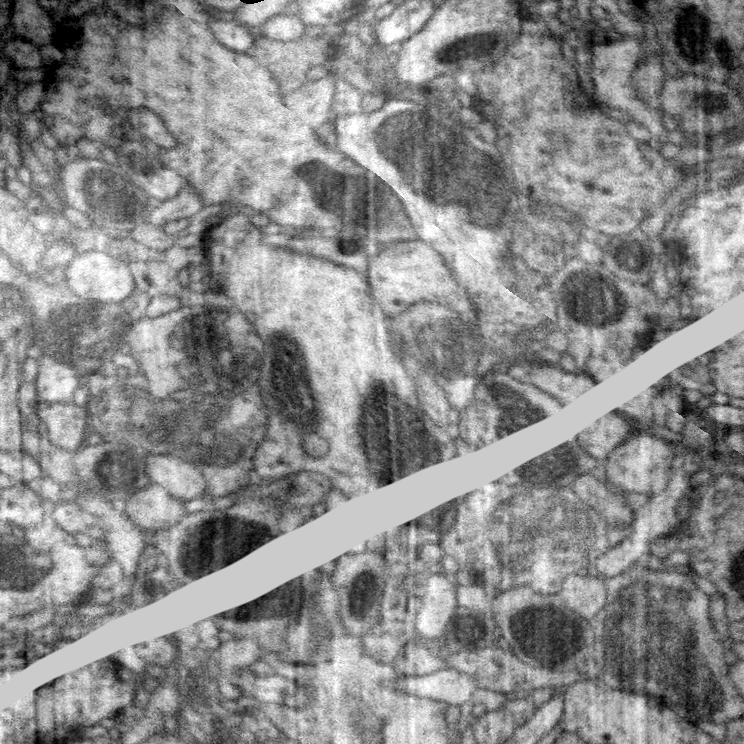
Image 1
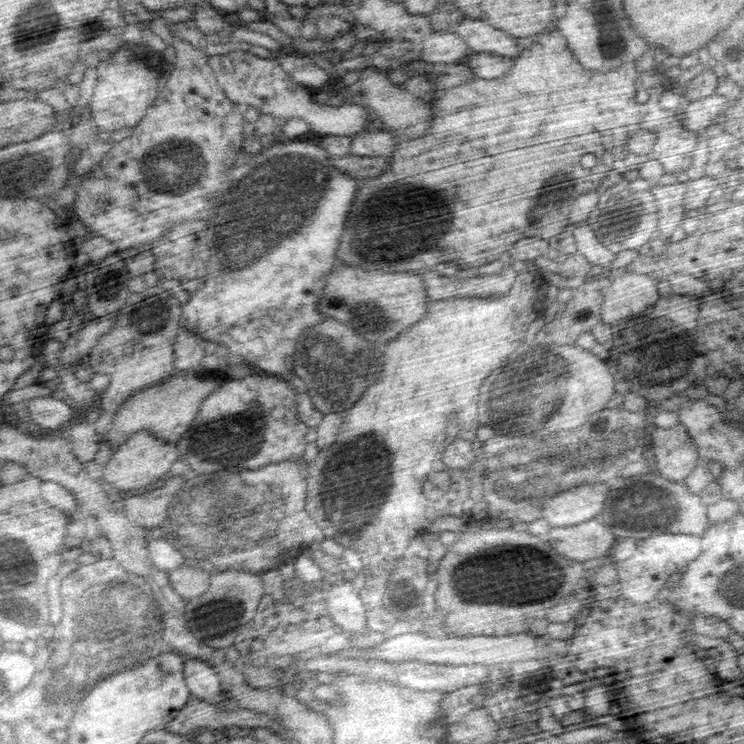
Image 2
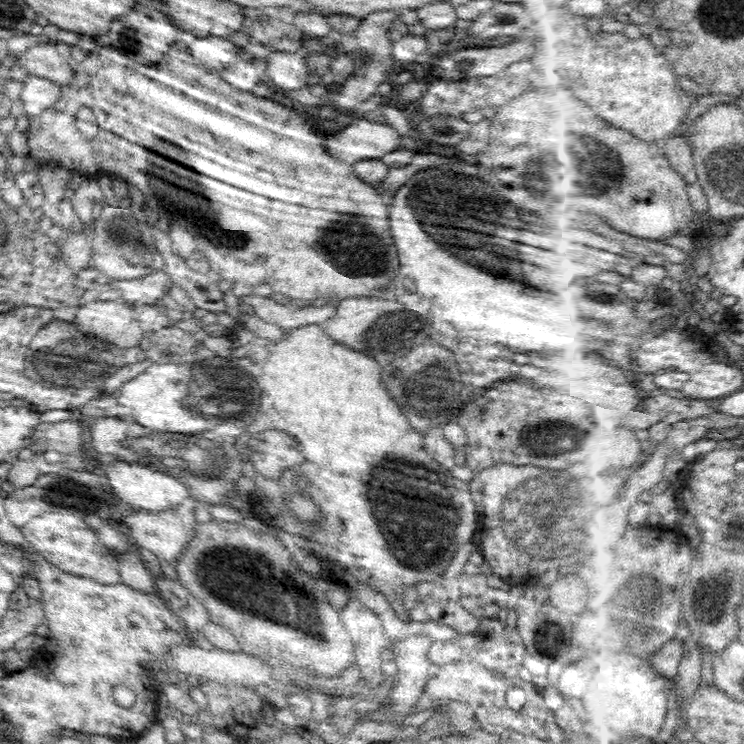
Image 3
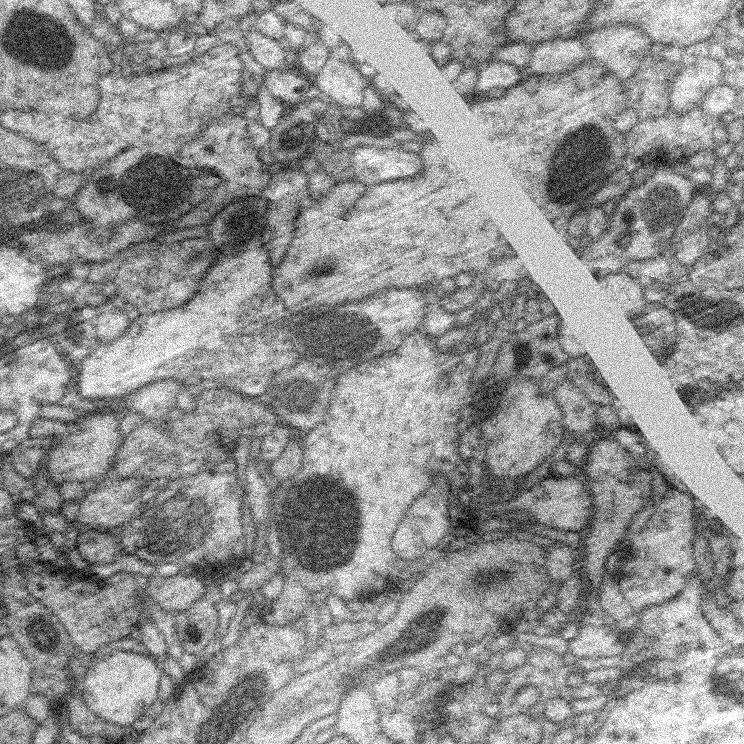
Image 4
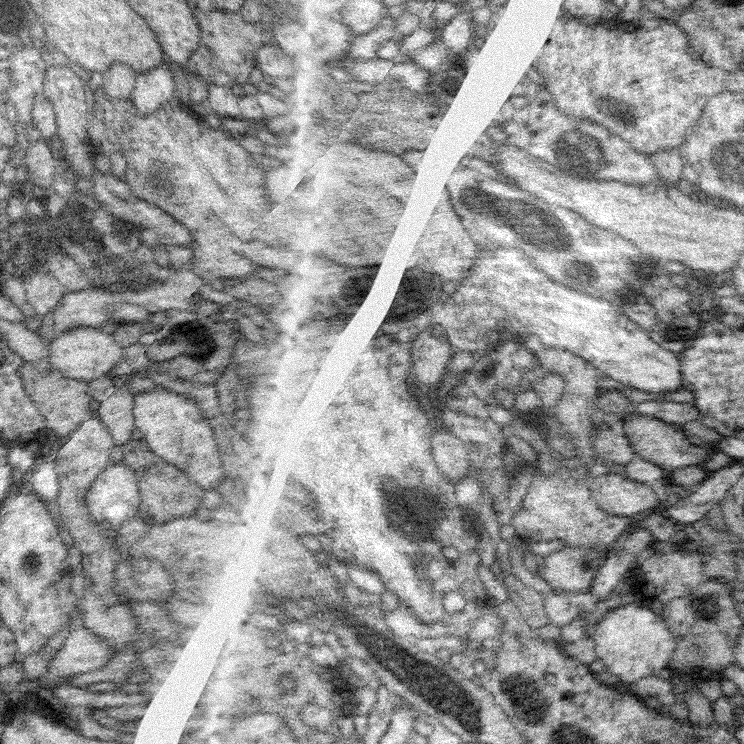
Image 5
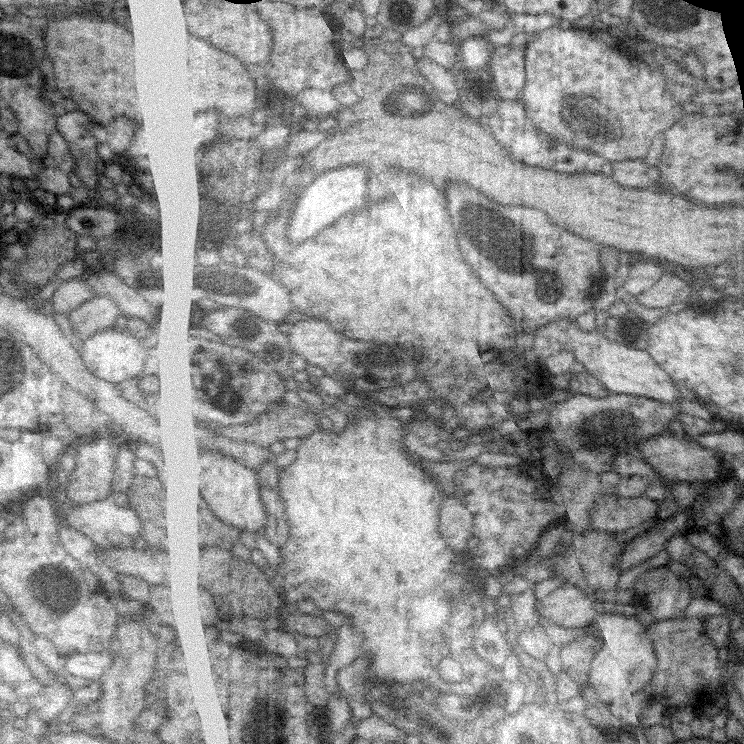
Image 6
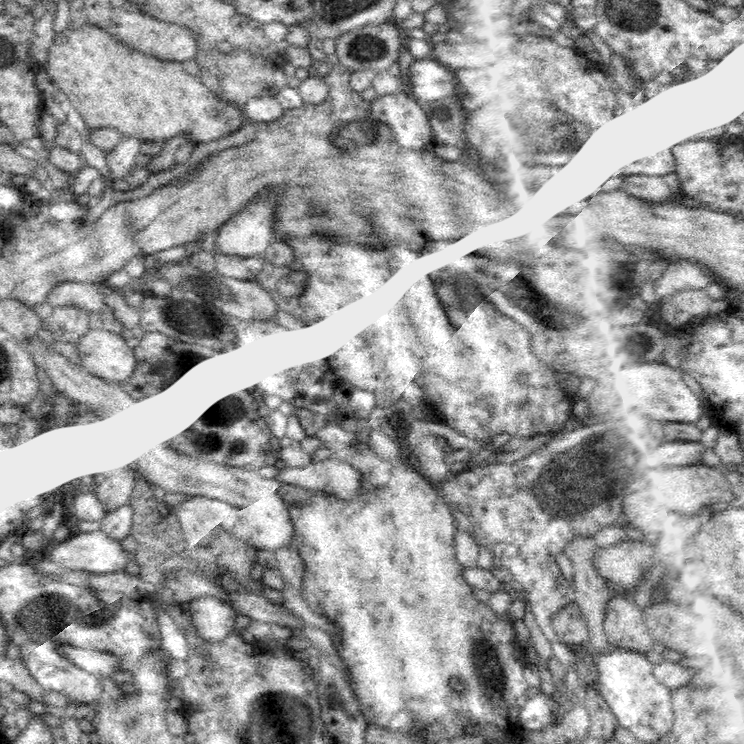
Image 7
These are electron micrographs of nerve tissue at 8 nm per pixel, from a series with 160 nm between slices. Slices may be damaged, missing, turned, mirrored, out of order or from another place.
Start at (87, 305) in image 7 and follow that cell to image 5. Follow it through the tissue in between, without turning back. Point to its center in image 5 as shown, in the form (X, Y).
(44, 295)

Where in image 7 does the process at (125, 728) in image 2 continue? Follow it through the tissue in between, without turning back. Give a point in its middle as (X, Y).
(641, 703)

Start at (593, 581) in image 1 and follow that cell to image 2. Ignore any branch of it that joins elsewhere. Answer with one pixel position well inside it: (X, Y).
(189, 582)

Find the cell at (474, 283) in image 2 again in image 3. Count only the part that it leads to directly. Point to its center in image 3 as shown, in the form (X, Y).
(287, 317)

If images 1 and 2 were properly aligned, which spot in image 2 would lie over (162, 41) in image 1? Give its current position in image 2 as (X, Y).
(589, 59)

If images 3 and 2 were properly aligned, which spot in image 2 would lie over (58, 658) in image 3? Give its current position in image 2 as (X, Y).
(705, 682)

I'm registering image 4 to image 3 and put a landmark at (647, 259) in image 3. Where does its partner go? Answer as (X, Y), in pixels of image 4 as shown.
(92, 272)

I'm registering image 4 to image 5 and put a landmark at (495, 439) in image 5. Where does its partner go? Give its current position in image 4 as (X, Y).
(243, 469)

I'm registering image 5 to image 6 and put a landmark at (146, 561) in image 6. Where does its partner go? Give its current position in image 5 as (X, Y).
(130, 542)

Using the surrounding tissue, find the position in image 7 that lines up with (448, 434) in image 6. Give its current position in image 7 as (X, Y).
(450, 435)

